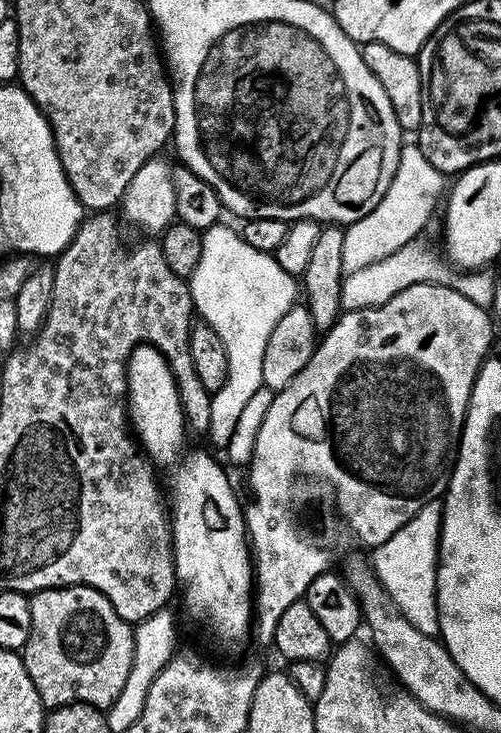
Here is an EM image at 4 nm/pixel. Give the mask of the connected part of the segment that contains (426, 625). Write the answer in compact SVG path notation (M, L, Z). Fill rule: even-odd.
M431 500L398 529L386 542L375 545L370 567L380 579L380 585L414 627L422 634L436 636L440 631L440 615L436 609L436 558L440 554L440 523L444 505Z

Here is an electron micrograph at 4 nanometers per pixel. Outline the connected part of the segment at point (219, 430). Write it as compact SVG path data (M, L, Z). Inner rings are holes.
M221 222L214 226L205 229L201 236L202 240L202 257L198 260L198 267L194 270L194 274L188 278L189 288L191 290L191 298L193 302L193 309L197 312L197 315L203 320L203 323L209 325L218 336L223 351L227 359L227 372L224 379L224 384L221 388L212 395L211 400L211 412L210 412L210 426L207 431L207 437L210 438L210 445L213 449L220 448L220 450L227 449L230 442L230 438L233 437L234 428L238 424L239 415L242 414L243 407L249 402L251 395L256 394L257 391L263 387L264 379L262 378L262 359L266 352L266 346L269 345L270 335L273 334L275 326L285 316L286 313L292 307L295 307L297 303L297 296L300 296L300 286L295 278L295 275L290 274L277 262L276 258L267 252L258 251L257 248L250 246L243 240L243 237L236 231L236 233L228 226L227 223Z

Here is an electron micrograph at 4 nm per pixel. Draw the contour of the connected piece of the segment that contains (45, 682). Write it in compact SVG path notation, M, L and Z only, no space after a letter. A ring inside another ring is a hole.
M84 584L35 592L29 597L29 606L30 636L20 655L45 709L53 710L73 702L84 702L99 710L106 710L117 700L129 678L130 666L133 665L133 625L119 618L104 594Z

